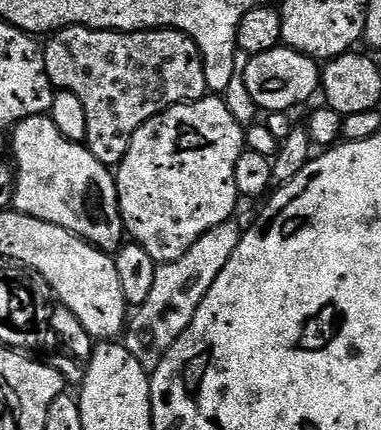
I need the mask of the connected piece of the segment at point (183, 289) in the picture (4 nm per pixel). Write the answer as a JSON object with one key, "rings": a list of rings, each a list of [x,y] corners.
{"rings":[[[235,222],[218,224],[213,226],[213,230],[209,230],[201,238],[197,238],[197,242],[193,242],[193,246],[189,246],[187,253],[181,258],[168,264],[158,265],[157,278],[153,278],[153,290],[149,293],[149,298],[145,298],[143,305],[134,309],[121,340],[121,343],[129,350],[129,354],[133,354],[133,358],[137,358],[137,362],[141,362],[141,366],[147,373],[150,374],[157,370],[161,358],[165,358],[165,354],[169,354],[173,342],[177,342],[177,338],[181,338],[181,334],[185,334],[185,330],[193,322],[193,318],[205,298],[205,294],[209,294],[209,286],[213,286],[213,282],[217,282],[217,274],[225,266],[225,262],[229,262],[229,258],[233,258],[233,250],[237,250],[240,235],[241,228],[238,228]]]}

